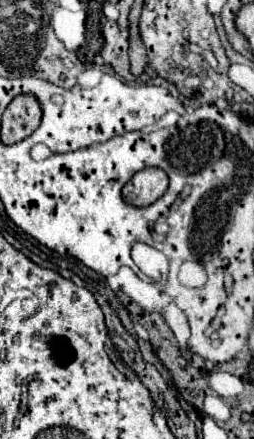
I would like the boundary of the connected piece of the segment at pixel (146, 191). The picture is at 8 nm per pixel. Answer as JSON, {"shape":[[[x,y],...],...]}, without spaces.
{"shape":[[[146,167],[138,171],[122,189],[126,201],[136,207],[144,207],[162,197],[168,189],[168,175],[158,167]]]}

